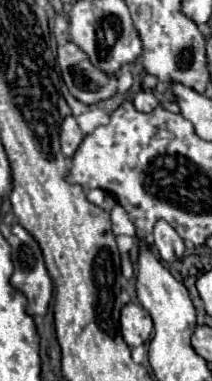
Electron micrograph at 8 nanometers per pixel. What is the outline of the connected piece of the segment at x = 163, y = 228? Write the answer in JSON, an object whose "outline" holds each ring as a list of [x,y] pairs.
{"outline":[[[160,219],[154,225],[152,237],[154,237],[154,247],[158,249],[158,253],[164,261],[172,263],[172,261],[176,261],[176,257],[184,255],[184,241],[168,221]]]}

